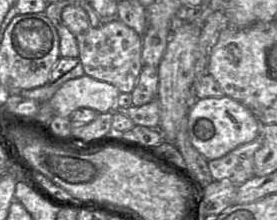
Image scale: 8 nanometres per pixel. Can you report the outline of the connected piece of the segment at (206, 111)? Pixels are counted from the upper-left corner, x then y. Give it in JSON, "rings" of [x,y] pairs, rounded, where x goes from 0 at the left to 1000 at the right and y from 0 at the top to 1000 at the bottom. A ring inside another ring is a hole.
{"rings":[[[830,436],[708,450],[679,509],[679,614],[693,664],[744,723],[798,718],[939,614],[942,559],[877,473]]]}

